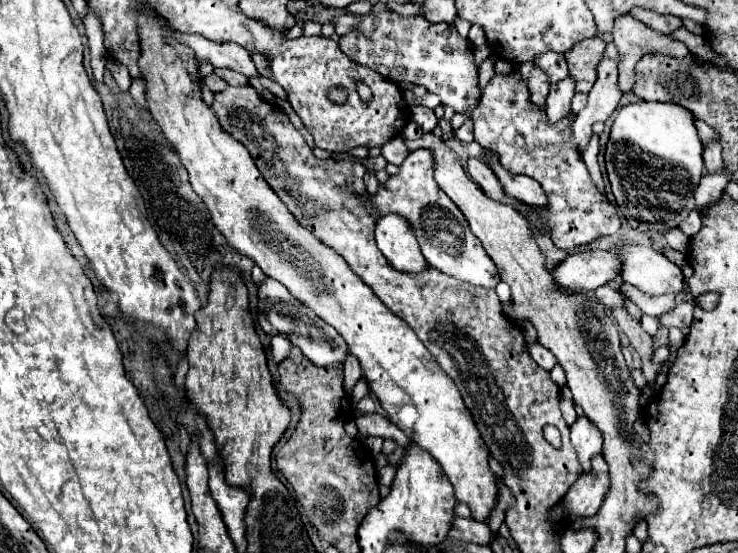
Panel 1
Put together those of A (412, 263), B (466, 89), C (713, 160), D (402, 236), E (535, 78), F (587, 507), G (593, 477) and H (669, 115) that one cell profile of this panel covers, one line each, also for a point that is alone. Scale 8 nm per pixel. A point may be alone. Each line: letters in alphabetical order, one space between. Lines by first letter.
A D
B
C
E
F G
H

